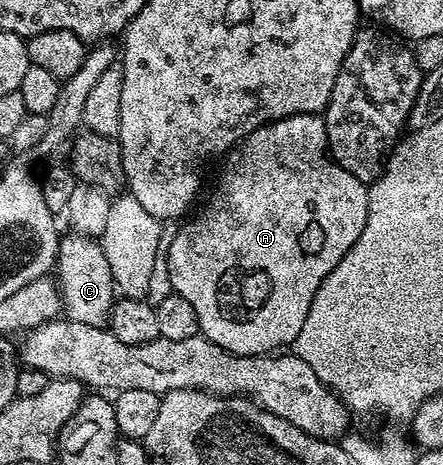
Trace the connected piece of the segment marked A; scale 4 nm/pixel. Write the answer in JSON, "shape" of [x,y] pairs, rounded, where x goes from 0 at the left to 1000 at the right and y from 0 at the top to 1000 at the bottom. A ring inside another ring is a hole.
{"shape":[[[700,241],[698,245],[661,245],[632,258],[616,258],[607,267],[589,269],[571,280],[544,308],[510,329],[501,346],[503,372],[494,378],[494,398],[476,422],[467,447],[449,456],[449,465],[433,462],[420,475],[422,484],[375,527],[377,602],[386,609],[384,626],[393,634],[418,641],[427,658],[445,673],[445,692],[454,720],[472,735],[499,744],[537,766],[600,766],[628,759],[646,744],[664,742],[670,718],[679,718],[679,701],[688,701],[688,682],[698,675],[698,658],[707,658],[707,632],[725,624],[725,606],[743,598],[752,572],[788,546],[797,520],[815,512],[815,495],[824,495],[824,477],[833,460],[831,398],[817,396],[788,366],[779,366],[738,325],[738,273],[729,249]]]}

